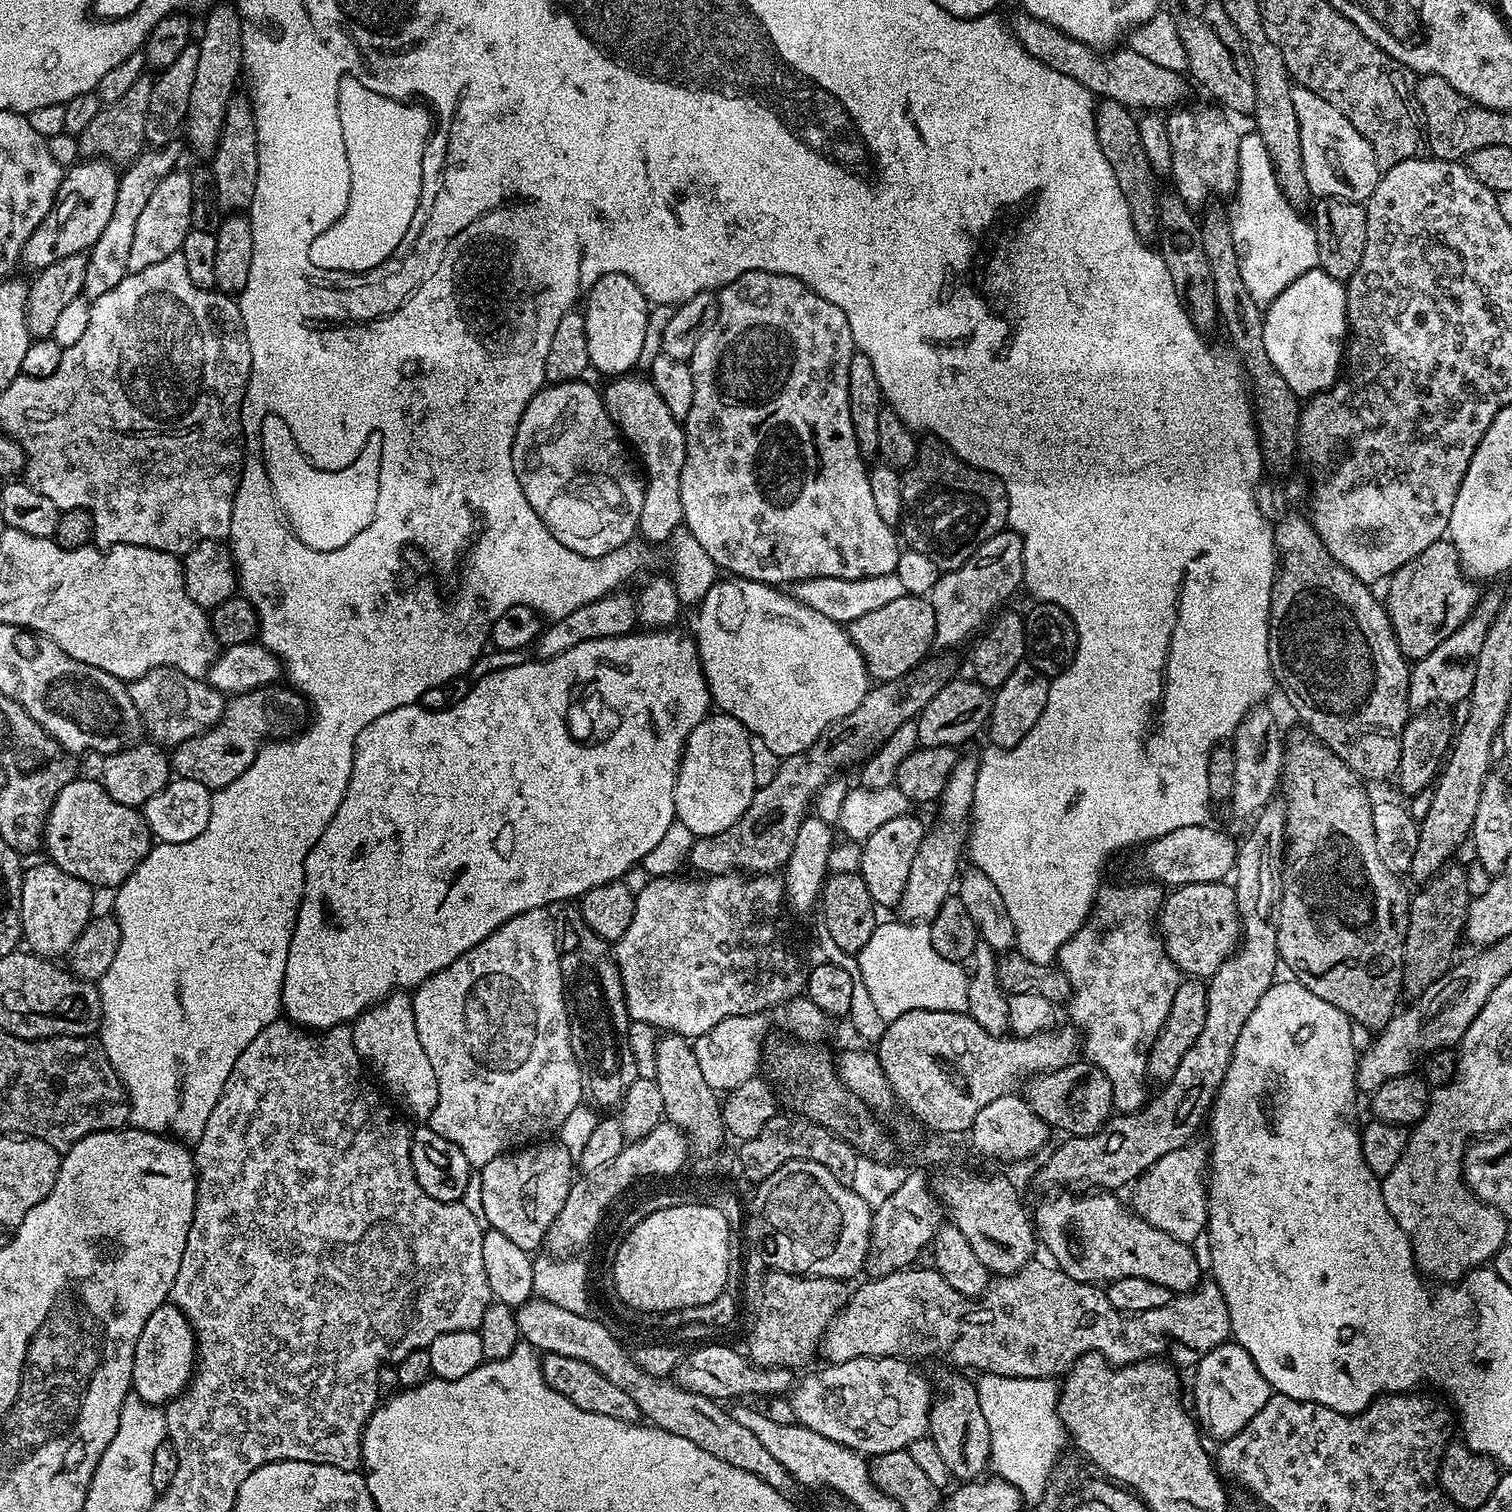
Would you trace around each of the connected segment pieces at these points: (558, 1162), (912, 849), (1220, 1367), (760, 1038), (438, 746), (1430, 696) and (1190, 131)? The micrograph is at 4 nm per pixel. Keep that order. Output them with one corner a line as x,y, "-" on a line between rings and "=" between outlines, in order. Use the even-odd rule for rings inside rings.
536,1142
519,1150
505,1152
504,1155
486,1162
478,1172
481,1180
481,1196
478,1208
487,1227
506,1235
511,1242
529,1254
535,1253
535,1248
544,1244
546,1234
550,1230
554,1218
558,1218
558,1210
562,1210
574,1183
574,1175
572,1176
574,1157
560,1142
544,1143
548,1142
=
915,814
899,816
898,818
890,818
890,822
885,822
882,826
878,826
878,830
874,830
874,834
870,834
870,838
863,841
860,852
860,865
858,871
860,876
866,882
866,890
870,890
870,898
881,909
895,909
902,898
902,890
906,890
906,880
910,878
910,866
914,862
914,854
918,854
918,846
924,840
926,824
923,824
=
1227,1342
1210,1350
1195,1365
1196,1381
1192,1384
1192,1400
1196,1403
1194,1416
1199,1427
1207,1431
1216,1442
1227,1442
1231,1436
1238,1434
1266,1406
1266,1402
1273,1396
1272,1387
1262,1378
1258,1366
1254,1366
1254,1358
1244,1347
1235,1342
=
762,1012
749,1016
728,1017
718,1022
718,1026
706,1030
706,1034
695,1037
694,1047
698,1062
702,1066
702,1074
708,1085
715,1088
717,1093
727,1094
742,1086
742,1082
757,1075
762,1064
762,1049
766,1044
764,1035
768,1032
768,1018
=
636,630
626,636
614,638
598,638
587,640
570,650
566,654
558,654
549,660
531,658
525,664
512,664
509,668
500,668
497,672
488,672
477,684
473,683
468,689
466,698
458,702
458,706
449,708
447,712
431,712
421,708
419,703
407,704
398,710
390,710
390,714
382,714
382,718
374,718
366,730
362,730
356,739
354,746
354,758
352,759
352,777
346,786
346,794
342,798
342,806
338,806
338,814
326,826
322,838
310,850
310,854
304,863
304,899
300,905
300,912
296,916
294,934
290,942
290,954
286,958
286,974
284,975
284,994
282,997
282,1012
293,1025
304,1030
327,1030
343,1025
345,1022
355,1021
356,1017
367,1012
373,1004
385,1000
397,990
415,990
420,984
426,982
429,976
438,974
446,966
457,960
464,952
470,951
478,942
482,942
487,936
498,930
510,918
514,918
523,912
529,912
535,908
547,909
548,904
560,904
563,900
575,901
585,896
591,888
597,888
603,884
610,884
624,878
624,875
632,867
639,865
650,851
654,850
658,842
665,837
672,823
676,822
676,807
674,806
674,786
678,782
678,770
680,769
680,755
684,752
684,744
690,738
694,726
708,719
710,709
713,707
712,695
708,689
708,683
704,677
704,671
700,665
700,655
696,649
696,641
691,635
677,630
=
1477,601
1476,608
1472,611
1471,618
1460,624
1458,630
1450,634
1449,638
1443,640
1430,654
1417,661
1409,671
1408,679
1408,704
1411,709
1421,710
1431,706
1451,706
1456,702
1463,703
1470,697
1474,678
1477,674
1476,660
1482,650
1482,644
1490,625
1494,622
1502,604
1496,604
1496,608
1488,608
1488,604
=
1213,105
1192,106
1171,111
1165,121
1172,148
1170,178
1176,182
1175,193
1191,210
1201,209
1210,199
1210,194
1233,195
1240,178
1240,137
1239,131
1218,112

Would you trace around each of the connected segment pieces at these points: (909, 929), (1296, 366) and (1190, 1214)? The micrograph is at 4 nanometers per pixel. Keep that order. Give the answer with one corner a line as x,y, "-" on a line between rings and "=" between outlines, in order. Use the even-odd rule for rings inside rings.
901,920
877,923
856,959
878,1014
887,1022
918,1009
967,1011
969,975
961,963
950,962
938,954
927,923
=
1313,270
1302,274
1294,282
1278,294
1267,305
1264,312
1264,341
1266,354
1270,354
1270,362
1274,362
1274,370
1286,378
1286,386
1294,390
1294,394
1301,398
1311,398
1319,392
1326,392
1337,383
1342,364
1342,349
1350,336
1348,326
1348,294
1345,285
1339,280
1330,278
1330,274
=
1199,1142
1185,1144
1178,1150
1170,1150
1170,1154
1162,1154
1162,1158
1158,1158
1154,1166
1147,1168
1131,1189
1132,1211
1148,1221
1150,1226
1166,1230
1170,1238
1183,1244
1192,1244
1199,1236
1201,1239
1208,1227
1206,1169
1209,1149
1201,1144

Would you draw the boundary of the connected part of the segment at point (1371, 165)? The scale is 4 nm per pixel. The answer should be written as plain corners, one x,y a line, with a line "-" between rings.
1299,86
1292,89
1294,114
1298,114
1298,130
1302,146
1302,170
1306,170
1308,191
1316,198
1338,198
1339,200
1355,200
1367,202
1372,191
1382,175
1382,170
1376,165
1376,155
1358,134
1358,130
1326,98
1318,98
1314,90

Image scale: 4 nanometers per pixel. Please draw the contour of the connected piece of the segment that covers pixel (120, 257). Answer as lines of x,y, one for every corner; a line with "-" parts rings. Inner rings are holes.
173,142
163,146
152,146
140,153
131,164
127,165
118,176
118,194
114,198
114,210
110,210
110,222
106,222
106,230
98,234
98,242
89,248
86,255
86,282
83,295
89,301
98,299
106,290
114,290
118,282
127,276
130,262
130,246
134,243
134,225
142,215
146,202
150,202
158,182
169,176
180,160
179,143

